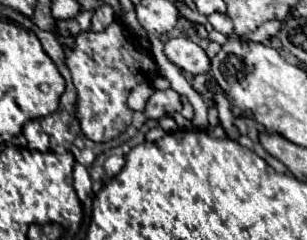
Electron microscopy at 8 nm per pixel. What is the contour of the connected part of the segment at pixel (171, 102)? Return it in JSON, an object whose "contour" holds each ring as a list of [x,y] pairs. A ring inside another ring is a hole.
{"contour":[[[173,89],[167,91],[155,91],[143,111],[147,119],[161,119],[163,115],[173,115],[181,111],[181,95],[175,93]]]}

